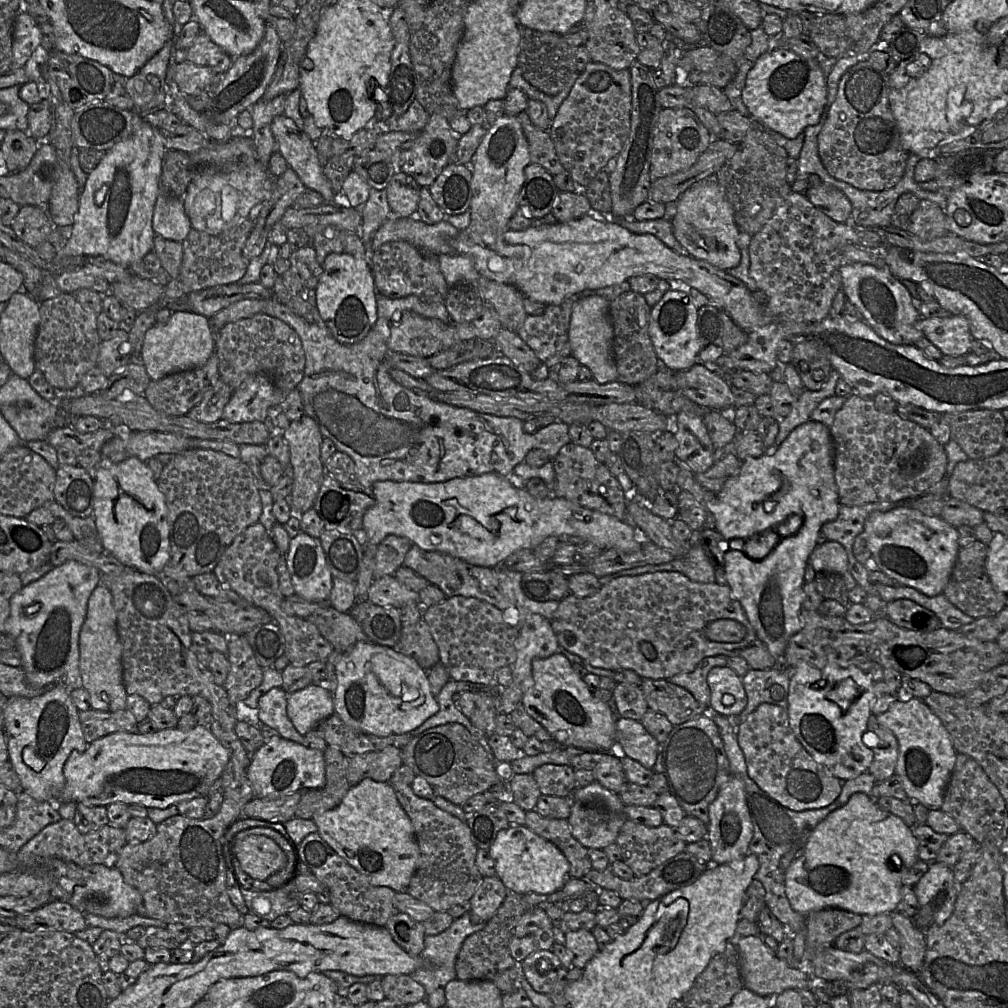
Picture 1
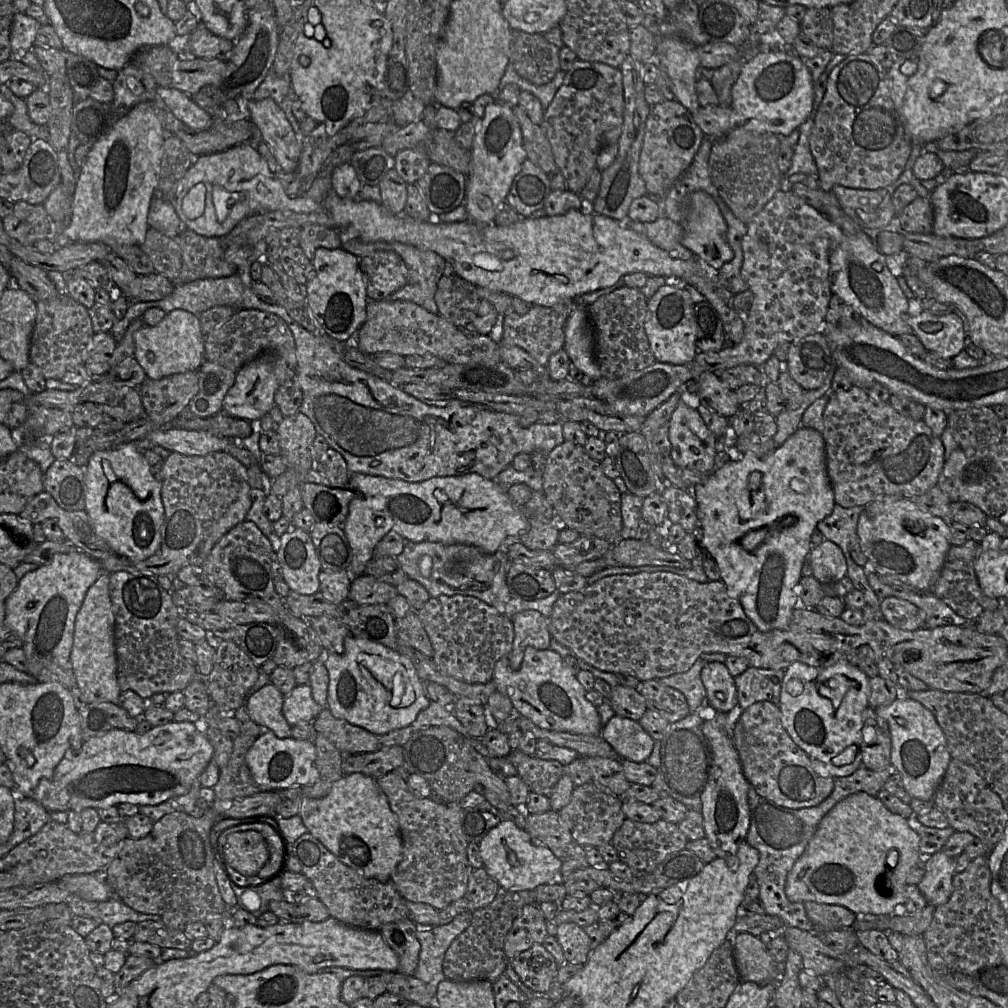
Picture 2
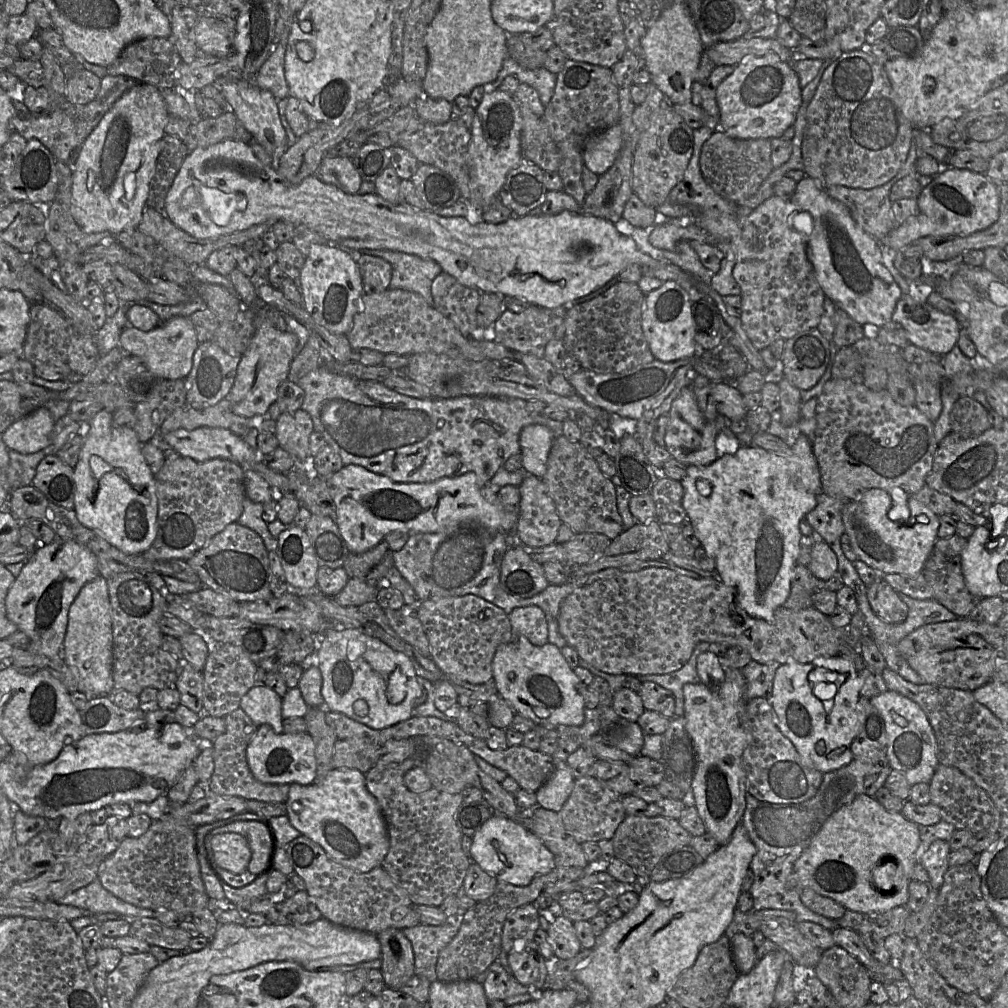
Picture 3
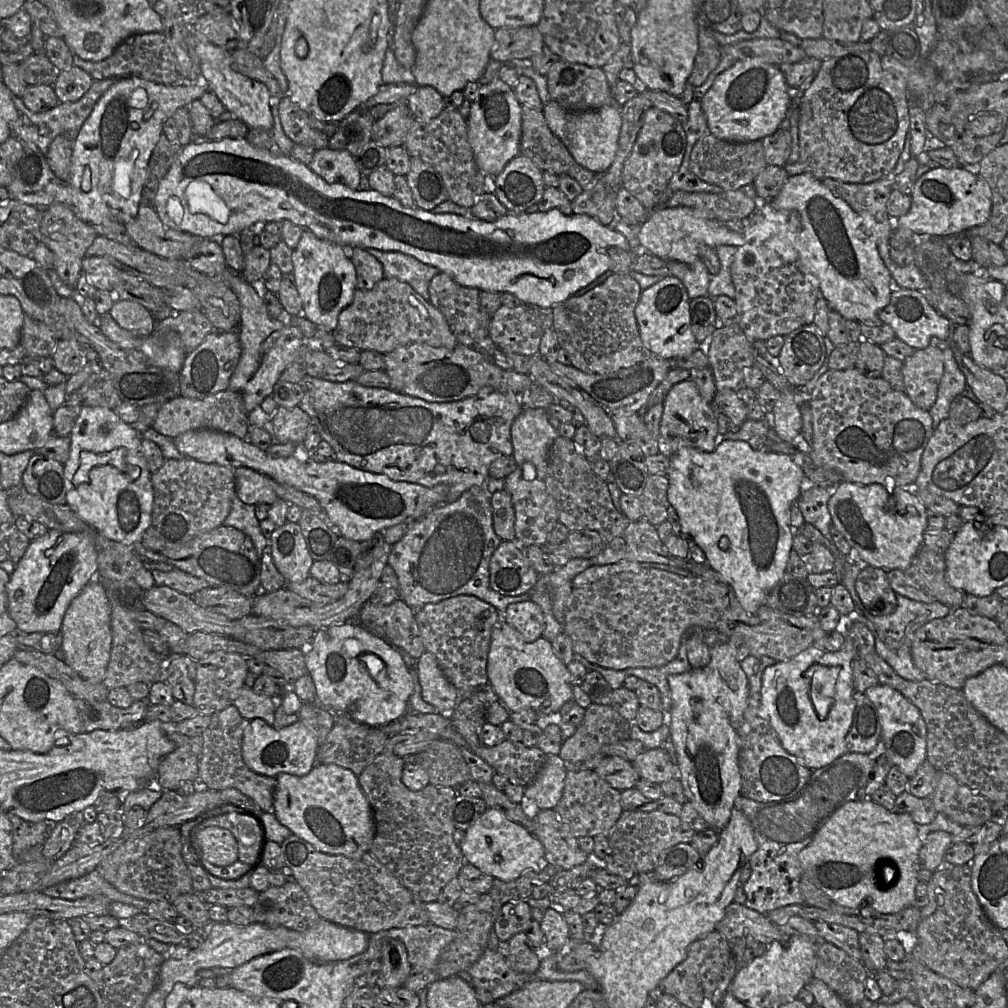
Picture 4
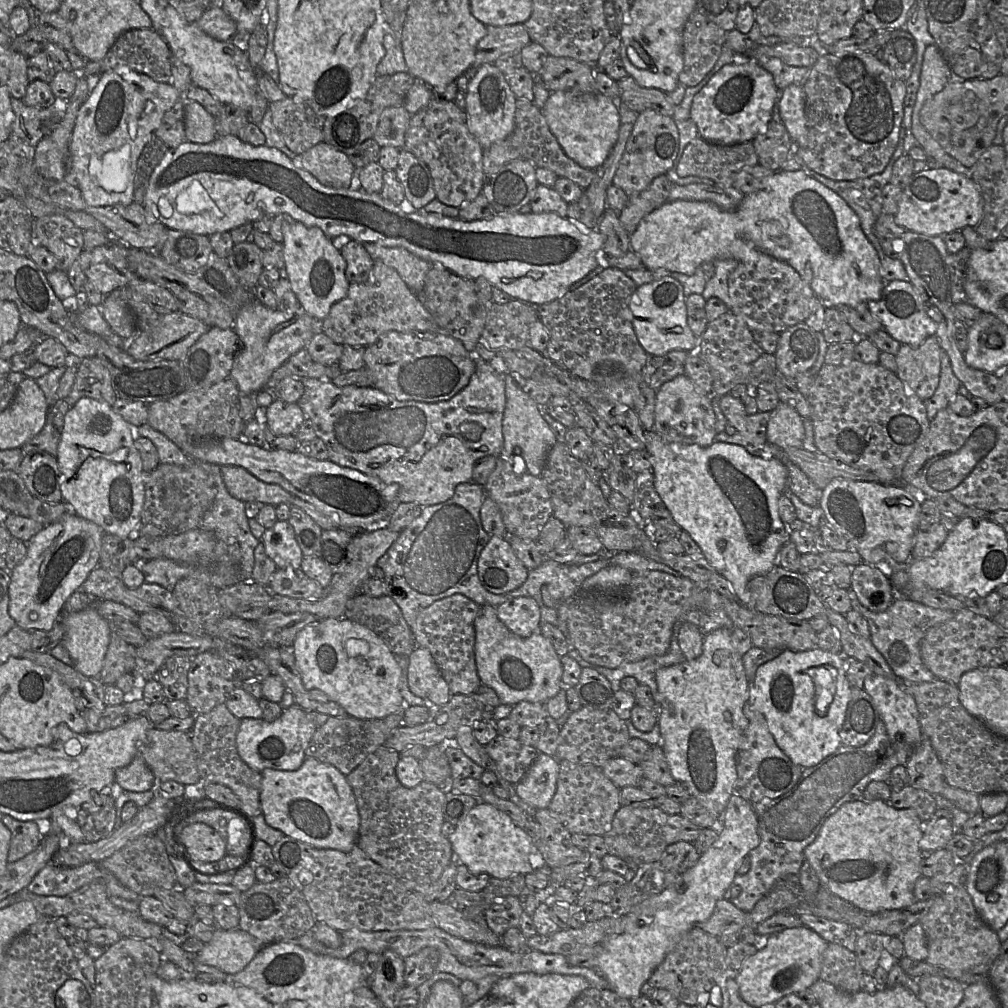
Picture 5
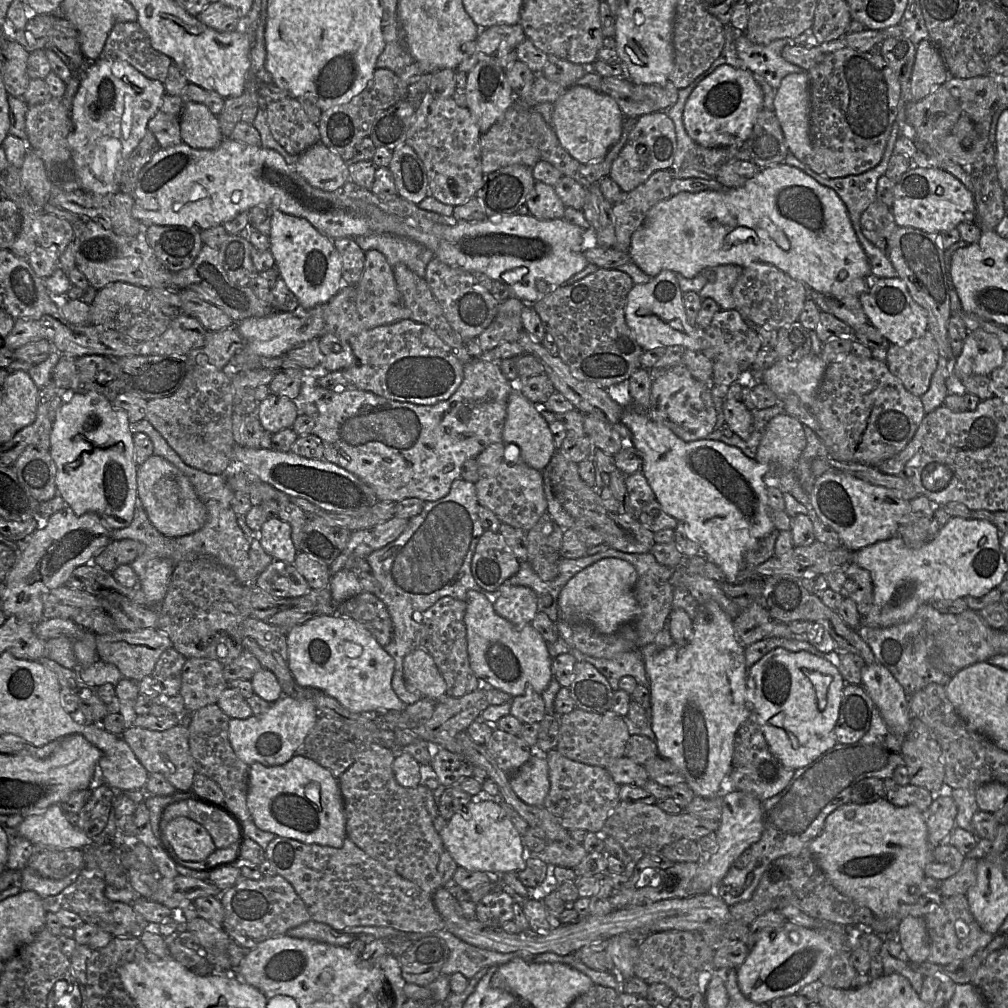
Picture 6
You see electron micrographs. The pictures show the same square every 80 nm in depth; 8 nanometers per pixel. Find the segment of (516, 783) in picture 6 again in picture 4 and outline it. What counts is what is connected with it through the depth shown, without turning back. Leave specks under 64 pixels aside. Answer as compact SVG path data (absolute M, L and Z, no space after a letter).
M547 754L543 768L540 770L535 780L525 787L524 796L529 799L526 800L527 805L534 803L534 806L540 809L554 809L562 797L567 772L568 770L563 760L558 755Z

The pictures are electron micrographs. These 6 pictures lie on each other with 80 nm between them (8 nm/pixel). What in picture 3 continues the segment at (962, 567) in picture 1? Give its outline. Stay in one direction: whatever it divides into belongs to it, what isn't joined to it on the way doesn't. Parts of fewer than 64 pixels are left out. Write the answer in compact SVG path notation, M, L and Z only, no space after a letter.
M958 534L947 538L938 538L921 572L933 591L933 599L948 608L959 618L968 617L977 600L980 599L969 592L962 573L961 553L966 543L967 539Z

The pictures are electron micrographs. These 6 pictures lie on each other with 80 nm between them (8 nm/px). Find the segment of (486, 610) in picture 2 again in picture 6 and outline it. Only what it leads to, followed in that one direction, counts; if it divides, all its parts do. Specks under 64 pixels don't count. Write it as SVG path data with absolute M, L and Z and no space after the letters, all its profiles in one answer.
M443 597L422 612L416 621L419 625L419 631L416 632L416 647L424 649L432 656L446 682L446 695L451 697L469 694L485 682L477 678L470 666L464 622L466 608L467 604L463 600Z

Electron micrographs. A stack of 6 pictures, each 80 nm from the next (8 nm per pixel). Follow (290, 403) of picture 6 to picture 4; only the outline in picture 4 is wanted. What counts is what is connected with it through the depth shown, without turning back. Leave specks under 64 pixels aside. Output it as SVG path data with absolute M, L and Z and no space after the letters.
M278 406L270 415L276 439L279 442L303 443L311 418L300 407L286 408Z

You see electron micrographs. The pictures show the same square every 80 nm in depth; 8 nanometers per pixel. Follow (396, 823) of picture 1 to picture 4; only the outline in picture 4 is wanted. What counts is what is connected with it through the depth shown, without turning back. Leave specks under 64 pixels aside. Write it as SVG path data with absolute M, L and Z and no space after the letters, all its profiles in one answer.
M317 763L305 776L280 773L276 777L273 813L294 835L312 844L317 850L331 854L359 859L369 852L374 838L374 823L369 801L362 791L358 776L351 770L336 764Z

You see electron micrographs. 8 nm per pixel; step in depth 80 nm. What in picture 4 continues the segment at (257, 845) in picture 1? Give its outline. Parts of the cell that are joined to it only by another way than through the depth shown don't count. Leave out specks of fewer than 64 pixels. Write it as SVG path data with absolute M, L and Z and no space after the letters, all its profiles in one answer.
M214 826L199 828L194 847L204 860L216 866L230 866L238 860L238 841L227 829Z

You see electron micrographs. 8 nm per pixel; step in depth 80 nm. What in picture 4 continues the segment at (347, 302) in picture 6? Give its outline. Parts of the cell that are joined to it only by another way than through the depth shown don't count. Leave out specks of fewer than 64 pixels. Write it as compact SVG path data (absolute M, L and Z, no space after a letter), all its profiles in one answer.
M386 277L371 289L355 290L353 301L339 314L332 334L336 343L344 347L374 350L382 354L411 343L448 349L453 349L459 343L438 309L406 282Z

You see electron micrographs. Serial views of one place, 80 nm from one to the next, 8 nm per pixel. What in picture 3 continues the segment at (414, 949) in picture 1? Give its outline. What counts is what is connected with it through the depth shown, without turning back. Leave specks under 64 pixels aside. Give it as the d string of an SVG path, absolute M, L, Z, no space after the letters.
M402 929L377 934L381 946L381 971L387 988L398 990L415 973L414 952Z

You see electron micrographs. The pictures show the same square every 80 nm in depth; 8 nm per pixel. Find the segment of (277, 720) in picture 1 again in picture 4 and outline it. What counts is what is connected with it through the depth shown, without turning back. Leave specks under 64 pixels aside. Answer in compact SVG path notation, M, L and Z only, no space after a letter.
M244 686L235 693L232 703L241 716L249 721L260 718L273 725L277 701L265 695L256 694L251 687Z

